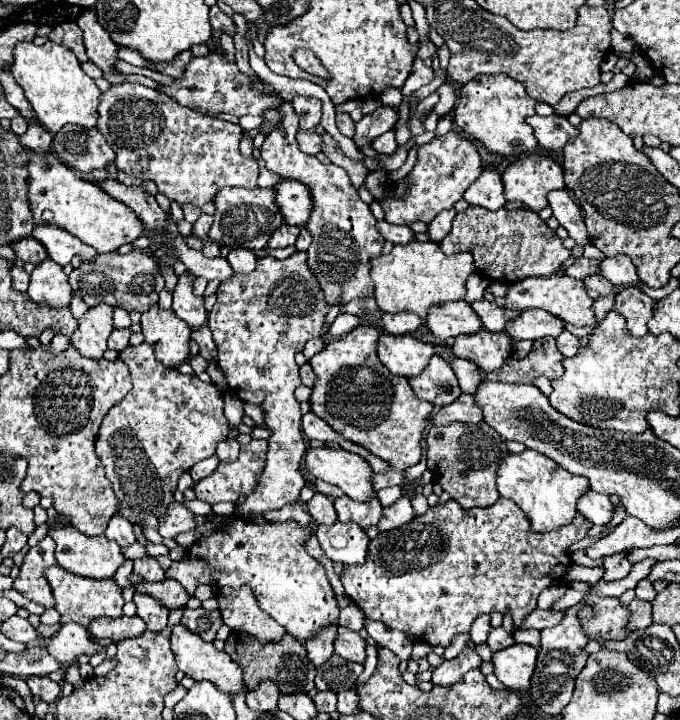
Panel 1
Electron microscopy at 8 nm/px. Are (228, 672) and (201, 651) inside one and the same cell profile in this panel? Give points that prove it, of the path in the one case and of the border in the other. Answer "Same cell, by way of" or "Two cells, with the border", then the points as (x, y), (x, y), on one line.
Same cell, by way of (214, 660)

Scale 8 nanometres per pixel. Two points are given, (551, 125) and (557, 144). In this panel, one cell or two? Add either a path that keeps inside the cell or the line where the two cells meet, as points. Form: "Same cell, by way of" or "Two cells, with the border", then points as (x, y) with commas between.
Same cell, by way of (543, 134)

